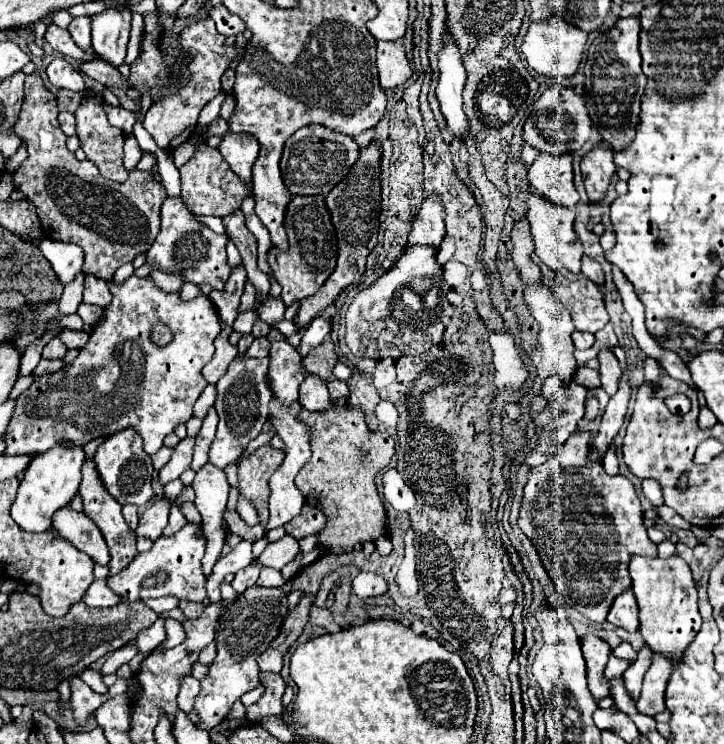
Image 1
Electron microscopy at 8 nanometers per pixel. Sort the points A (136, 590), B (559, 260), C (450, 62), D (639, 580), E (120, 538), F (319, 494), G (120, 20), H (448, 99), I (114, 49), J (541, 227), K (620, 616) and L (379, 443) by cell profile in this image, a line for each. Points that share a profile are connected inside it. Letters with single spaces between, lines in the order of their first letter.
A
B J
C H
D
E
F L
G I
K

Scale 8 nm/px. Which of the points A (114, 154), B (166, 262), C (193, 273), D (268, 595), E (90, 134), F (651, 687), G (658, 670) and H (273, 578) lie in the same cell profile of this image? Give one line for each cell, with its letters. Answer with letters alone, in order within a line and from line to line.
A E
B C
D
F G
H

